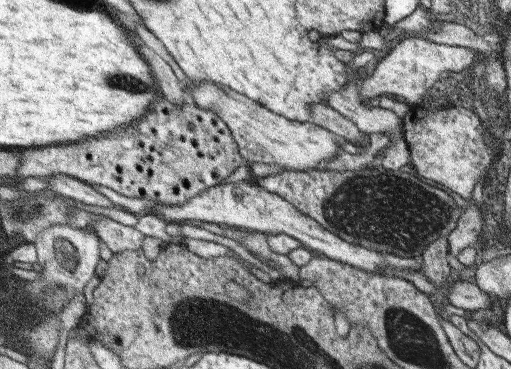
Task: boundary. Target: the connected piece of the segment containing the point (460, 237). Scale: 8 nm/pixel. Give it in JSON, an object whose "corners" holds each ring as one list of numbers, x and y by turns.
{"corners":[[473,201,465,209,456,223,456,228,446,237,448,249,453,256,459,255,471,243,477,243,485,233,483,208,477,207]]}

